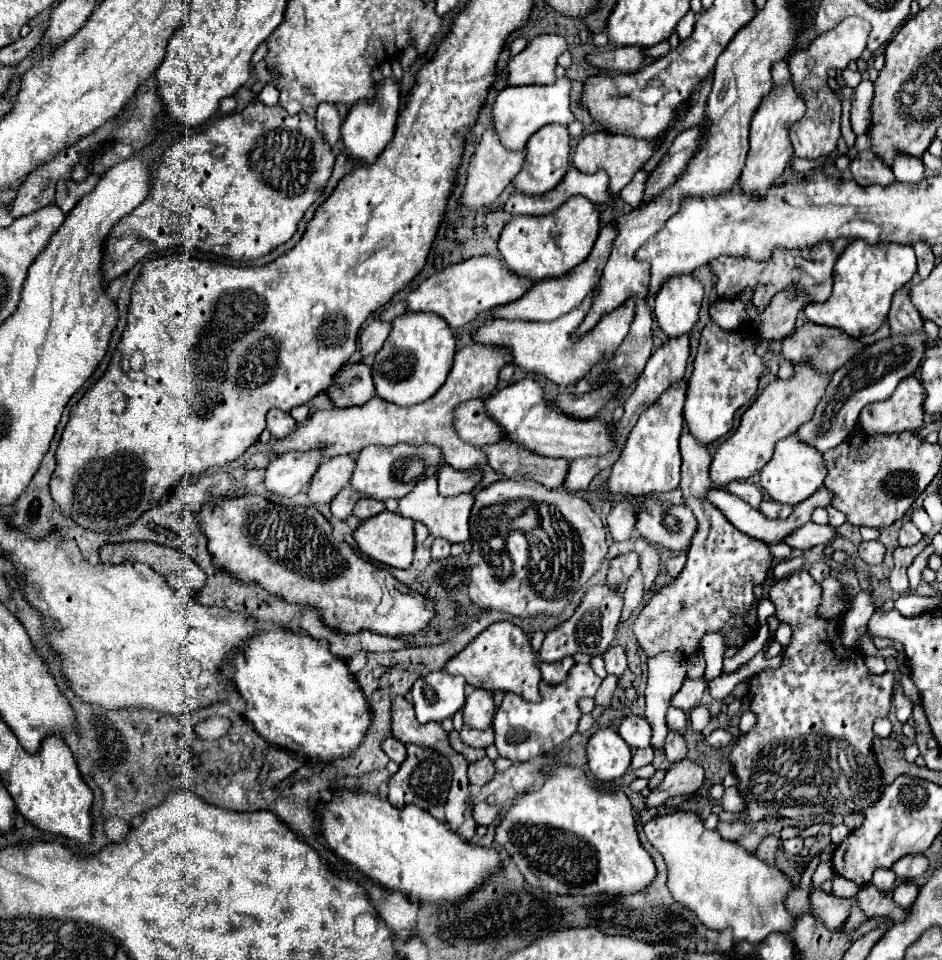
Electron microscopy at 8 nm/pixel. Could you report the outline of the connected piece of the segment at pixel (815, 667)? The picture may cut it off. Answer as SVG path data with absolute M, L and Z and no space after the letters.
M807 570L793 572L787 578L773 582L769 588L769 598L775 604L775 618L791 626L793 638L785 648L779 668L751 676L749 710L757 716L757 724L735 738L729 756L739 780L739 794L745 802L741 816L749 818L749 822L783 818L797 820L797 826L805 828L813 824L813 818L825 814L847 816L865 812L881 798L879 792L885 788L881 768L873 754L873 722L889 714L895 674L871 674L863 654L855 646L845 646L841 642L841 620L825 620L819 616L821 594L821 584L815 582Z

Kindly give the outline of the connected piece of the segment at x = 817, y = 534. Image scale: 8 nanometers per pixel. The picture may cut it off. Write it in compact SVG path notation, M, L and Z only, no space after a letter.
M813 522L797 528L793 534L789 534L785 538L785 544L789 544L791 548L799 548L799 550L807 550L807 548L813 548L817 544L825 546L829 544L833 538L837 536L835 528L833 526L817 526Z

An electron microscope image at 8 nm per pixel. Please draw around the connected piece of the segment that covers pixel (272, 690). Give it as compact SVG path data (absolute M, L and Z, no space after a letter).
M267 628L267 630L261 630L257 636L251 636L245 640L243 648L235 650L233 658L231 658L231 664L235 668L233 672L233 686L235 690L241 694L241 698L245 700L245 718L253 722L255 730L271 744L275 746L281 746L285 750L291 750L291 752L297 752L309 760L321 760L321 762L331 762L335 758L343 758L343 756L349 756L357 746L359 742L363 740L367 728L369 728L369 712L367 712L367 700L363 696L363 690L359 688L357 680L351 676L347 664L343 658L335 656L331 650L329 650L329 642L327 640L315 640L311 636L307 636L305 632L297 632L297 630L287 630L287 628Z

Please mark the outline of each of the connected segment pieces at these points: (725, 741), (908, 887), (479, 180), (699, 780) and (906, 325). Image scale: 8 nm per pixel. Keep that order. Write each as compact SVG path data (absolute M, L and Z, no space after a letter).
M717 728L717 730L713 730L711 734L705 736L705 744L709 744L709 746L715 748L715 750L729 746L731 740L733 740L733 736L731 736L727 730L723 730L723 728Z
M903 882L903 884L899 884L899 886L893 890L893 900L895 900L901 908L905 908L905 910L909 910L909 908L913 906L913 902L915 902L917 896L919 896L919 888L917 888L915 884L911 884L911 882Z
M487 128L473 158L469 164L469 174L467 174L467 184L465 184L465 192L461 198L461 206L467 206L469 210L473 208L487 208L491 206L499 194L511 184L513 176L521 170L525 162L525 148L521 150L509 150L501 144L497 132L493 128Z
M683 760L673 764L667 774L665 780L651 790L651 794L647 796L647 808L659 808L665 804L667 798L671 796L679 796L679 794L693 794L701 788L705 776L703 776L703 768L691 760Z
M913 280L909 284L905 284L893 296L891 310L889 310L889 316L887 316L889 322L891 322L891 334L911 334L911 332L923 328L921 316L919 316L917 308L911 302L911 296L909 296L911 284L913 284Z

